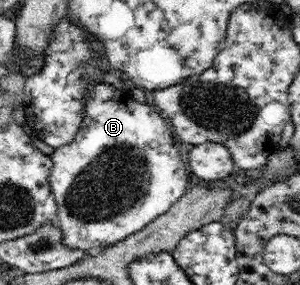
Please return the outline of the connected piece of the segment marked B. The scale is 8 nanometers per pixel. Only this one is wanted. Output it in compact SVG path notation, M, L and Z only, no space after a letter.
M95 80L88 85L81 127L73 140L50 155L53 167L49 184L57 203L55 221L63 228L68 247L97 252L116 245L164 215L185 195L193 181L185 174L185 163L169 124L155 107L135 101L128 91L113 87L107 80Z

